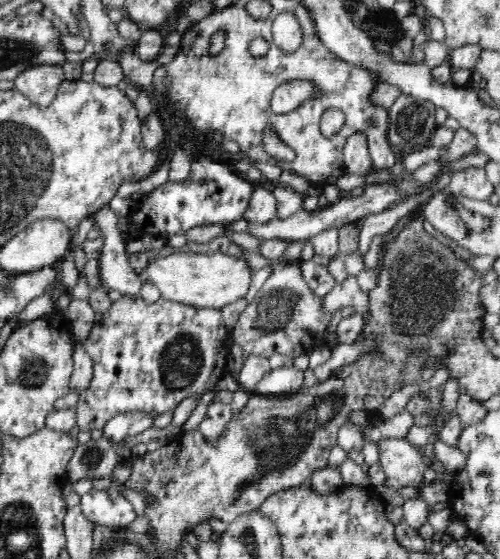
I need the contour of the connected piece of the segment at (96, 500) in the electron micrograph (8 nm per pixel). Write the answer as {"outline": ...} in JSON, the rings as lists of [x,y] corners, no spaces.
{"outline":[[[113,486],[107,490],[92,487],[81,496],[80,506],[88,520],[115,529],[130,526],[137,516],[133,504]]]}

